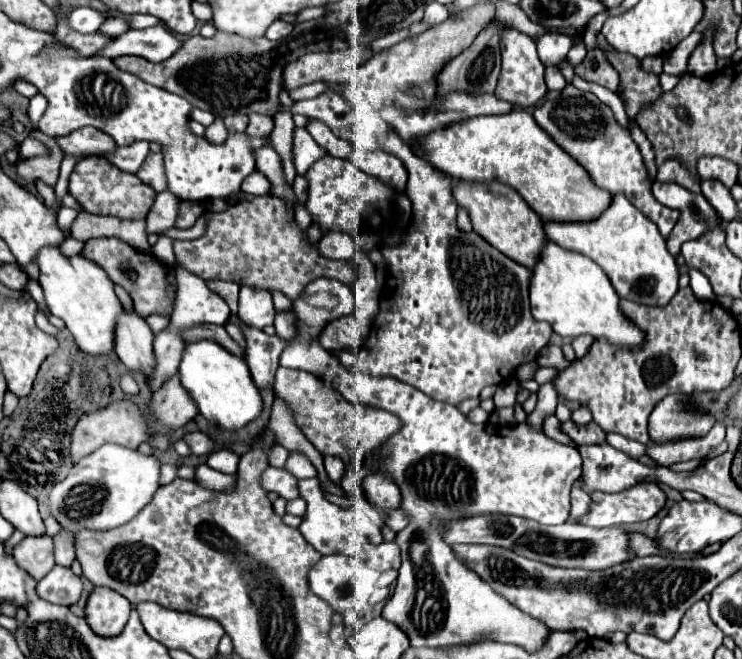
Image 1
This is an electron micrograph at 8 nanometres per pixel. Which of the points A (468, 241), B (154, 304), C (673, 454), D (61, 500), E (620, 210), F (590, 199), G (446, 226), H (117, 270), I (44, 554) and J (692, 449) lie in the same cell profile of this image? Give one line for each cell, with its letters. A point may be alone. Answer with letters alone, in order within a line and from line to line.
A G
B H
C J
D
E
F
I

